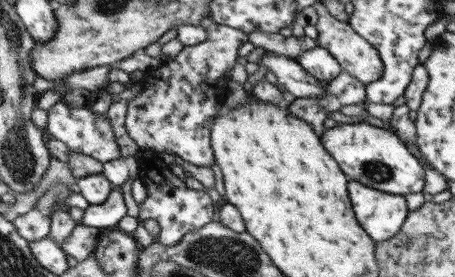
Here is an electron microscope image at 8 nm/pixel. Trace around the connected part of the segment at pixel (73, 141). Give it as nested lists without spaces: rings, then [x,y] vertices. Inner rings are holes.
[[[61,97],[45,111],[45,114],[47,114],[47,119],[42,130],[45,137],[64,142],[71,152],[90,156],[100,163],[120,158],[119,147],[111,133],[111,125],[105,113],[92,114],[88,104],[80,109],[67,107]]]

